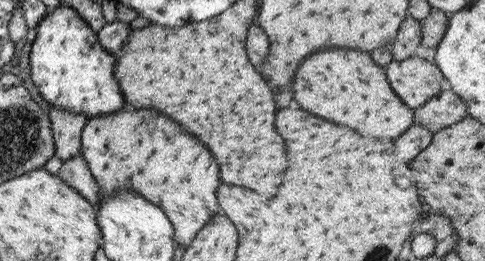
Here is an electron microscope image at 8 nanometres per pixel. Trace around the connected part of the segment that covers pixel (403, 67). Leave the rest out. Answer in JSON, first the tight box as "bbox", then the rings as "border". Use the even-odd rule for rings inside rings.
{"bbox":[386,56,443,109],"border":[[[416,56],[391,60],[386,66],[386,80],[396,96],[409,109],[415,109],[440,92],[443,76],[438,66]]]}

